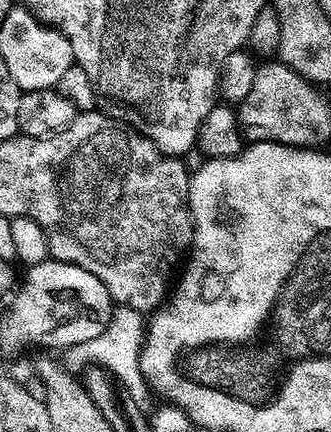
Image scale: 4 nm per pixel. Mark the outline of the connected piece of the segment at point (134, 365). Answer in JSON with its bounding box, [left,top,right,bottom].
[67,306,151,402]

